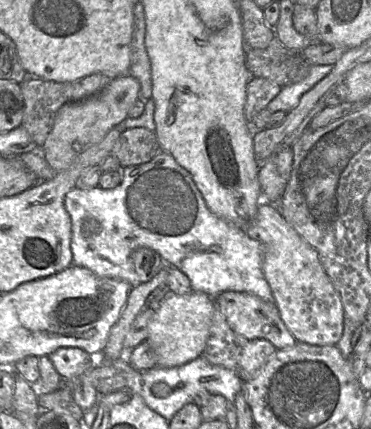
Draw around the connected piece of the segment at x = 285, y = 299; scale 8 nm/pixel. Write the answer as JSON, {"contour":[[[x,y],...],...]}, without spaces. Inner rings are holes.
{"contour":[[[265,201],[246,225],[246,233],[261,244],[262,269],[284,324],[297,342],[337,345],[343,334],[344,307],[325,272],[318,252],[285,220],[277,205]]]}

